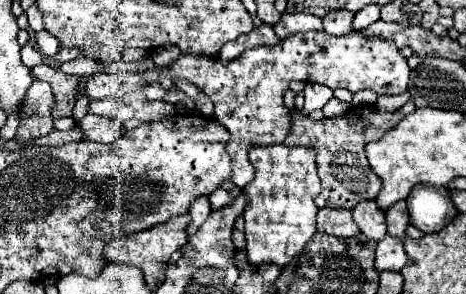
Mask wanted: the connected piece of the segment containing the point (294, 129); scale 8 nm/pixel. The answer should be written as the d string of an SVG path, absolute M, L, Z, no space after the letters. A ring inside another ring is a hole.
M353 107L353 109L349 109L347 115L323 117L319 121L315 121L301 109L291 109L291 129L283 143L287 147L301 145L301 147L315 149L319 179L323 183L323 191L315 199L317 207L353 209L357 203L377 197L377 193L381 189L381 181L377 179L377 175L373 175L373 171L365 159L365 145L381 139L401 119L403 119L401 111L383 113L375 107Z

